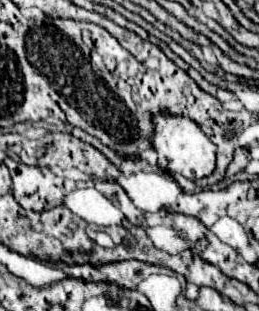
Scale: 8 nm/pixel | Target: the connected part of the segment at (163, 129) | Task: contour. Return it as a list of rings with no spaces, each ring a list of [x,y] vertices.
[[[159,113],[153,115],[153,149],[159,155],[159,167],[179,173],[187,179],[199,179],[207,177],[215,169],[215,145],[209,141],[209,137],[201,131],[201,127],[191,121],[189,117],[183,115],[173,115],[173,113]]]

